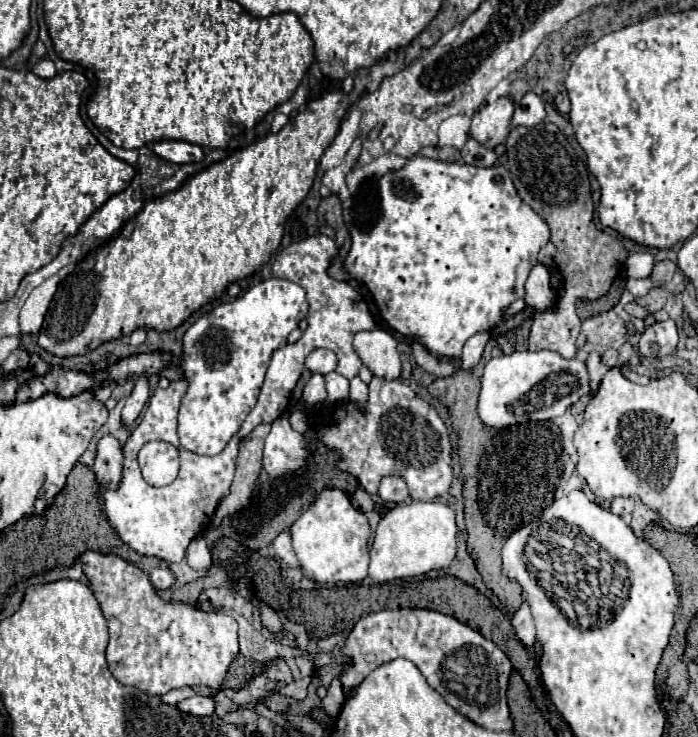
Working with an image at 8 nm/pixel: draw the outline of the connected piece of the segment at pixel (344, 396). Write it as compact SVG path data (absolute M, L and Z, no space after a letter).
M329 372L325 376L327 394L333 402L347 402L349 400L349 380L337 372Z

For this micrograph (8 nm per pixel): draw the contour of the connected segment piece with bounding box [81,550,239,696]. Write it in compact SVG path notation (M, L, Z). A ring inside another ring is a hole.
M85 552L81 556L83 572L89 578L89 588L93 590L103 616L109 626L109 646L107 646L107 662L111 674L127 686L135 686L151 696L161 696L173 688L185 686L209 686L219 688L223 684L225 672L229 664L239 654L237 640L237 622L229 614L221 612L203 612L189 604L169 604L161 600L151 586L147 574L137 566L121 560L113 554Z

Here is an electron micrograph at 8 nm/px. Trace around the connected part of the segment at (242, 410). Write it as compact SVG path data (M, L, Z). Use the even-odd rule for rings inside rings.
M269 278L261 284L253 286L243 296L219 304L215 310L197 318L197 322L183 336L183 376L189 380L187 394L181 400L179 408L179 440L181 448L191 450L195 454L215 456L219 454L231 436L241 428L241 420L245 420L247 412L251 412L257 402L265 370L271 362L271 356L277 348L287 344L287 336L291 330L299 326L299 322L307 316L307 300L305 290L289 280Z

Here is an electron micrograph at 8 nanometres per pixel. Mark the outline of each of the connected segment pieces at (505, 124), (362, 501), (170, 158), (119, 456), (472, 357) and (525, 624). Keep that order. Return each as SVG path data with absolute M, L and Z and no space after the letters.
M503 96L487 104L485 108L479 110L479 114L473 116L469 136L487 148L495 148L505 142L511 126L511 116L513 116L513 102Z
M357 488L357 490L353 492L351 500L353 500L353 506L359 508L361 512L369 512L369 510L373 510L373 500L371 500L371 496L369 496L363 488Z
M161 140L153 144L153 150L157 156L163 156L167 162L173 164L189 164L189 162L201 162L205 158L205 152L197 144L181 142L181 140Z
M109 434L101 438L93 468L105 488L115 488L115 484L119 484L119 476L123 470L123 448L117 438Z
M481 332L481 334L475 334L473 338L469 338L465 342L463 354L461 354L461 368L463 370L471 370L473 366L477 366L487 340L489 340L489 332Z
M523 602L523 606L513 614L513 628L515 628L515 634L521 640L521 644L529 652L533 652L533 644L535 644L535 624L533 624L533 618L531 618L531 612L529 612L527 602Z

